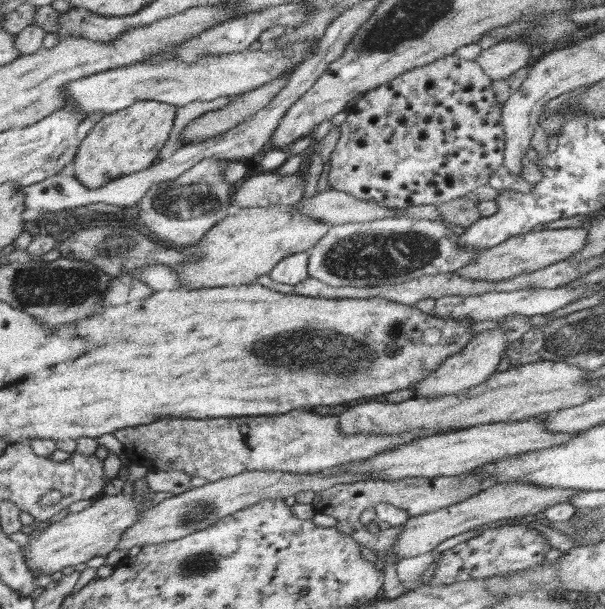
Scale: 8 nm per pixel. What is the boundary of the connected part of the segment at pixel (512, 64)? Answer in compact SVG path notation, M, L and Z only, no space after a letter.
M513 38L481 50L475 61L492 80L505 80L513 72L524 68L530 57L530 45Z

